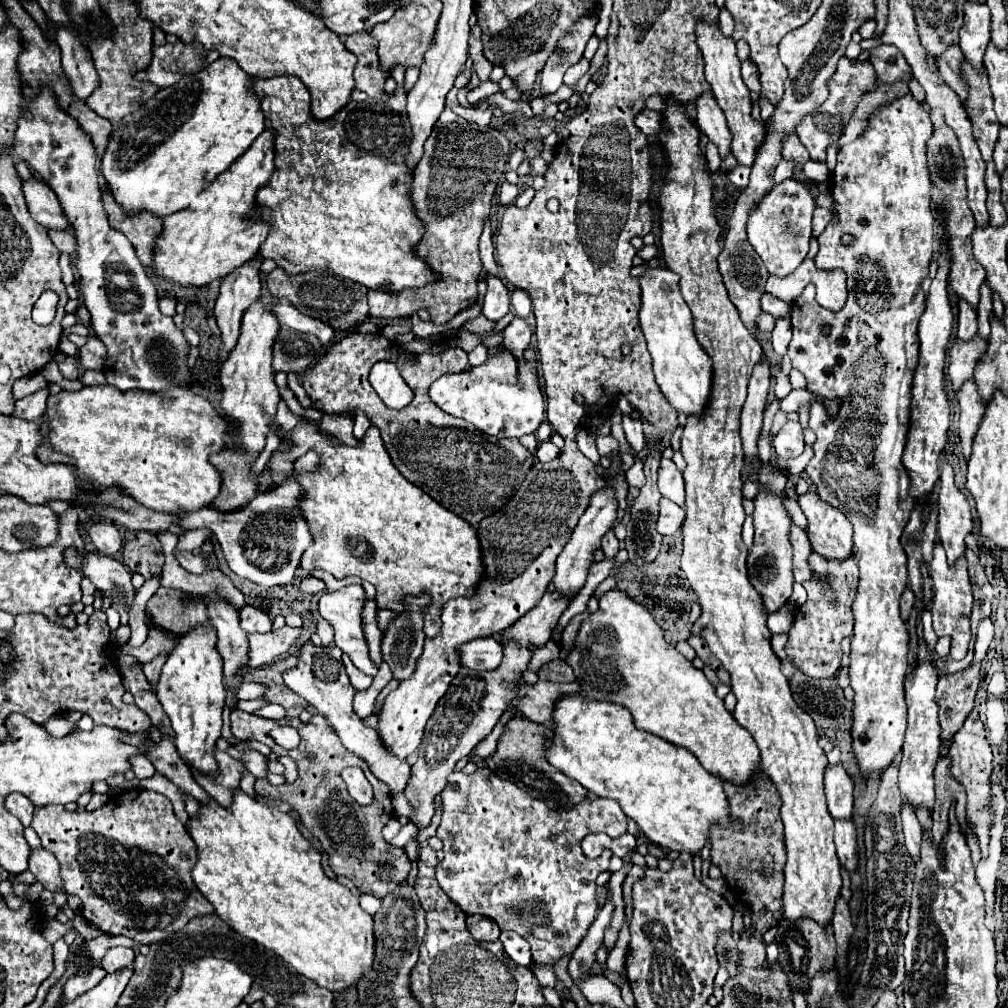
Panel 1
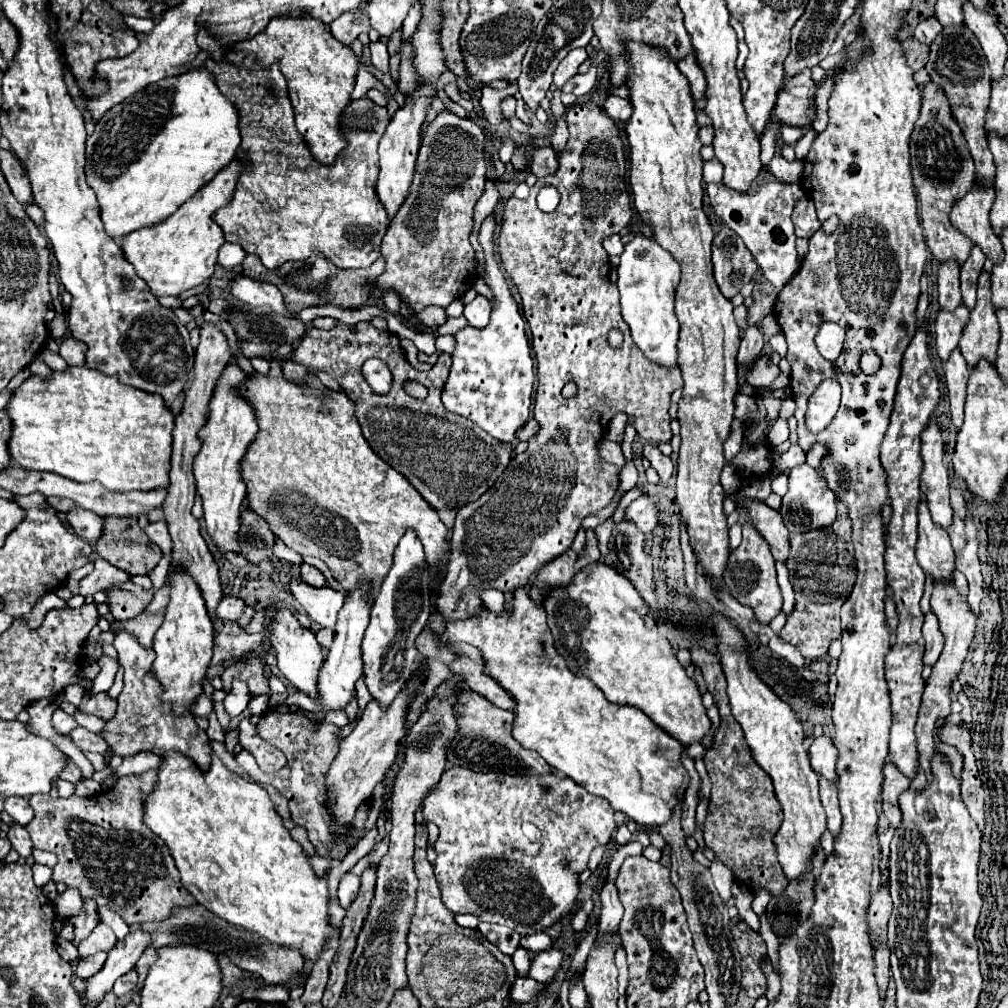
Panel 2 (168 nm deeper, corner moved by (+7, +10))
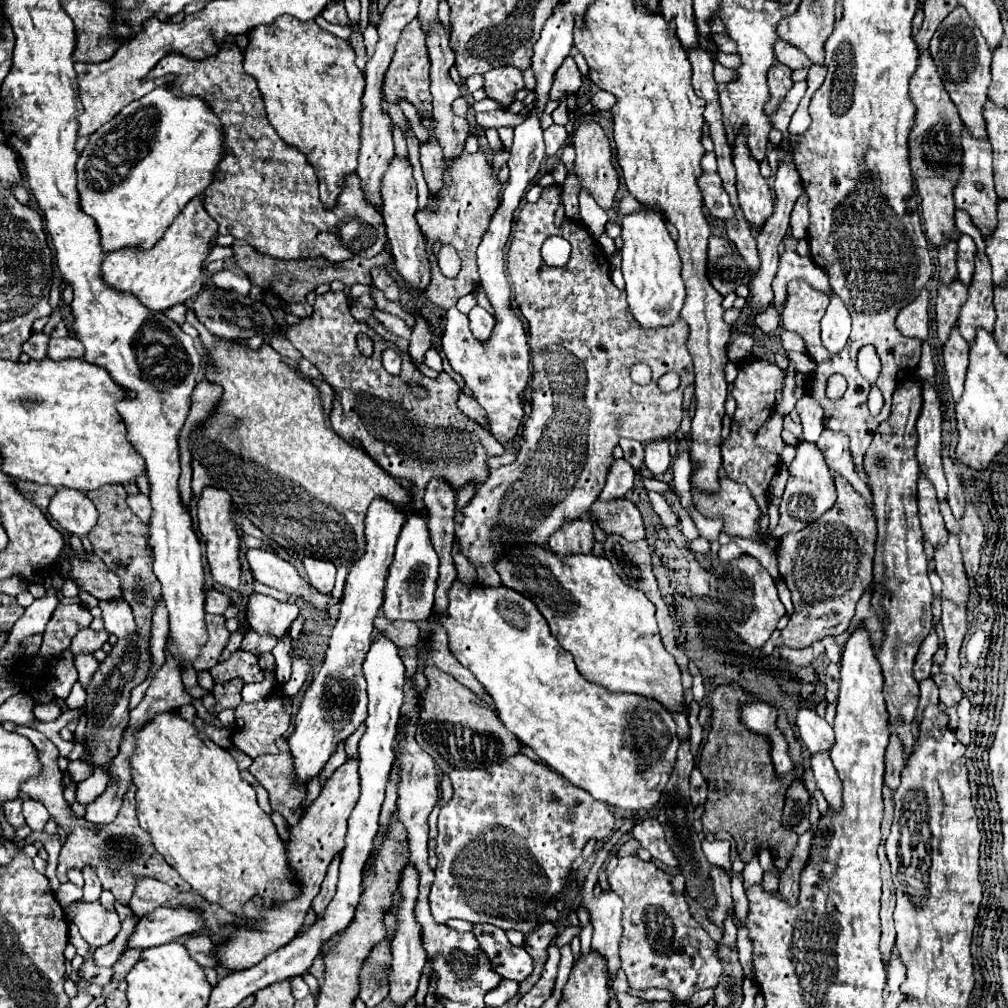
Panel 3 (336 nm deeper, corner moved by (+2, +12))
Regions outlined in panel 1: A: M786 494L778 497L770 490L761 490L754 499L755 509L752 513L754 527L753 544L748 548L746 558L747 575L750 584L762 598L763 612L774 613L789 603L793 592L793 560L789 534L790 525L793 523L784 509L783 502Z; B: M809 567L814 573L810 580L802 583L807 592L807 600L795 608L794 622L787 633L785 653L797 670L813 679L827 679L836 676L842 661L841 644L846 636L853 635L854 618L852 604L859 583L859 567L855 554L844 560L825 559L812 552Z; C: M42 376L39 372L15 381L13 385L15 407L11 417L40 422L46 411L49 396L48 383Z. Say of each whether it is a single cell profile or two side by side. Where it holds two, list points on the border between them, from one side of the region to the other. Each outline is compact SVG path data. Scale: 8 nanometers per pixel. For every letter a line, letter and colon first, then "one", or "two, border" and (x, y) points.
A: one
B: one
C: two, border (47, 387), (31, 394), (15, 400)

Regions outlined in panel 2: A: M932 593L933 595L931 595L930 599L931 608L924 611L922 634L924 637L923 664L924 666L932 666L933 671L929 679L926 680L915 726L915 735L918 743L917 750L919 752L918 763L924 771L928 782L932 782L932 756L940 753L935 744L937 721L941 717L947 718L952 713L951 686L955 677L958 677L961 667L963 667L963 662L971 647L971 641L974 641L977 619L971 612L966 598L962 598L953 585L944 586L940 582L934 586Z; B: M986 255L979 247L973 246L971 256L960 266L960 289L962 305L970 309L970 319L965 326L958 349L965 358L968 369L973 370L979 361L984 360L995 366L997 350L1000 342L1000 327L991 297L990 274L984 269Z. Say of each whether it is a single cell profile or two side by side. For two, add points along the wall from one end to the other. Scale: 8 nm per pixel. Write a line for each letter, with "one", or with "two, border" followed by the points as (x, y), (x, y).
A: two, border (930, 610), (938, 618), (938, 627), (944, 638), (942, 650), (933, 665)
B: two, border (983, 268), (977, 279), (976, 300), (971, 310)

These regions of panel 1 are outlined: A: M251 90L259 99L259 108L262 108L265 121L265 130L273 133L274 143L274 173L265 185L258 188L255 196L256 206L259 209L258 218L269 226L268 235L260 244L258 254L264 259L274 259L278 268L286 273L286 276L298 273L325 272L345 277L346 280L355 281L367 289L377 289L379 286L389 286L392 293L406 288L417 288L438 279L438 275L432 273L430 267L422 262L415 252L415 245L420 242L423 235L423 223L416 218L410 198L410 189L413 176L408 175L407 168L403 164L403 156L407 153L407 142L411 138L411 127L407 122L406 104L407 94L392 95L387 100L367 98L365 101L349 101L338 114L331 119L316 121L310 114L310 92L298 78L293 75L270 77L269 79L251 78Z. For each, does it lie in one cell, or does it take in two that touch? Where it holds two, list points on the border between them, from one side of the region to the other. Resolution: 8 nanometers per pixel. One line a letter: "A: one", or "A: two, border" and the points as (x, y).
A: one

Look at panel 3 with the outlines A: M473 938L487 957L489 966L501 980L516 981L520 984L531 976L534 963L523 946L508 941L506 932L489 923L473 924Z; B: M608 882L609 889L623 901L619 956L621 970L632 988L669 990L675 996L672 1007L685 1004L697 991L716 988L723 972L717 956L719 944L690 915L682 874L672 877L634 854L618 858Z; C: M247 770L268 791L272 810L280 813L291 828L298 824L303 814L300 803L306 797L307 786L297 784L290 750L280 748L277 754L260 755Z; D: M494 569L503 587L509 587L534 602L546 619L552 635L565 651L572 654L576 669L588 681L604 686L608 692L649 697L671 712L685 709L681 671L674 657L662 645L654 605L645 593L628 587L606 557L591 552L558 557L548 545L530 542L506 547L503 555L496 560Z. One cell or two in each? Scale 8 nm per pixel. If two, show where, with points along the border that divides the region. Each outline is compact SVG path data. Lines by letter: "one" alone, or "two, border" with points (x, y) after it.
A: one
B: one
C: one
D: one

